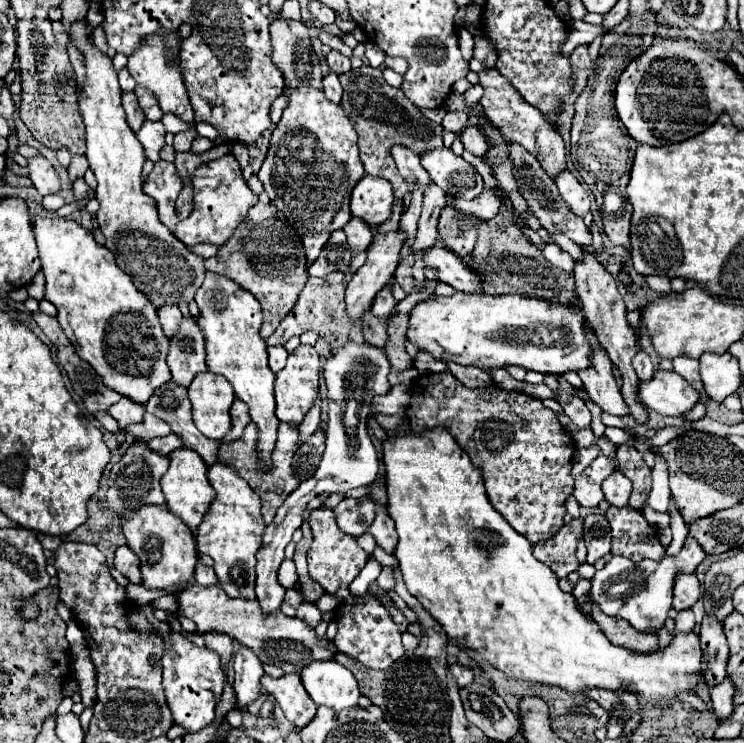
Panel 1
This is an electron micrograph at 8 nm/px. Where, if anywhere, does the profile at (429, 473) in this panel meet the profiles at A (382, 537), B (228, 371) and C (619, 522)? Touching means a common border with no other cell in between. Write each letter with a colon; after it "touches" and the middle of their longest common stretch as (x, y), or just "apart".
A: touches (394, 527)
B: apart
C: apart

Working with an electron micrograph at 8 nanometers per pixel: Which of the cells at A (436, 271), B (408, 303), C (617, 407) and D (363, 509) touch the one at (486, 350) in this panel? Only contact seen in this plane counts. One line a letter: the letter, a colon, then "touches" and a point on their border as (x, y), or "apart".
A: touches (471, 293)
B: touches (420, 301)
C: touches (589, 345)
D: apart

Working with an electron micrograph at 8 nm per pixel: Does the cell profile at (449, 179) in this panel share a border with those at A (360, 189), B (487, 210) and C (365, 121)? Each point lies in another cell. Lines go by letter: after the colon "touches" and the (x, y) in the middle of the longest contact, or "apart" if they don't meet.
A: apart
B: touches (467, 199)
C: touches (431, 150)

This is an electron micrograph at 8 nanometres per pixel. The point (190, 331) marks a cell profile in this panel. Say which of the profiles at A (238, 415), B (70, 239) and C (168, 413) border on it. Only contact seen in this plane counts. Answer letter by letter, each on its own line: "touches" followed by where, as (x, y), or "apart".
A: apart
B: touches (166, 361)
C: touches (178, 383)

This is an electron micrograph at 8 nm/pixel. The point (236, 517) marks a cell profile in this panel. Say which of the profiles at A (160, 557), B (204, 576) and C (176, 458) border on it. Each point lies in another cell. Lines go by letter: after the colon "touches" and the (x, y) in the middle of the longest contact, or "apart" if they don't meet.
A: touches (195, 544)
B: touches (215, 574)
C: touches (210, 501)

